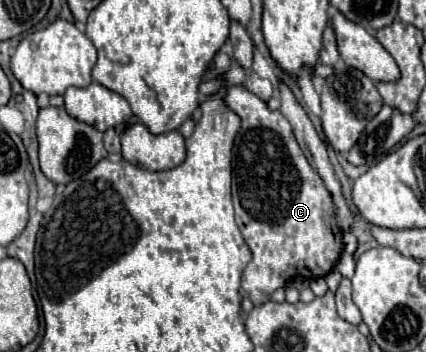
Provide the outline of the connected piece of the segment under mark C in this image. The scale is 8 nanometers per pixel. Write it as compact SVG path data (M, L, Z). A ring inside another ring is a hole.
M231 85L225 91L225 105L235 111L241 119L241 129L235 137L233 145L233 205L235 205L235 221L243 233L245 243L253 251L253 259L243 271L241 279L241 297L249 297L253 305L267 303L271 295L283 287L287 279L293 275L301 275L305 279L317 279L327 275L341 257L341 229L335 219L335 207L331 193L323 185L319 173L311 167L307 157L303 155L289 121L281 115L281 111L271 111L265 101L247 91L243 85Z

